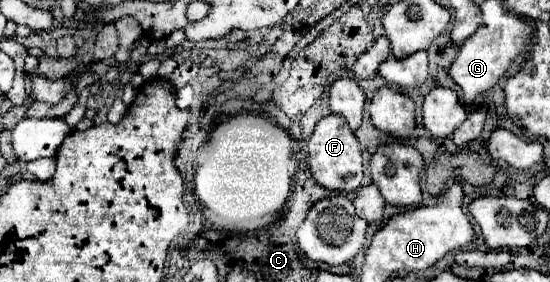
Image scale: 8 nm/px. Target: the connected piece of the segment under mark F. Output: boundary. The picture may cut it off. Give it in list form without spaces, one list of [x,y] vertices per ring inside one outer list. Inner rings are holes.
[[[330,114],[324,116],[318,124],[316,130],[312,132],[308,140],[308,154],[310,154],[310,172],[316,184],[328,190],[338,190],[338,192],[356,192],[362,186],[362,148],[356,140],[356,136],[350,132],[348,124],[344,118]]]

